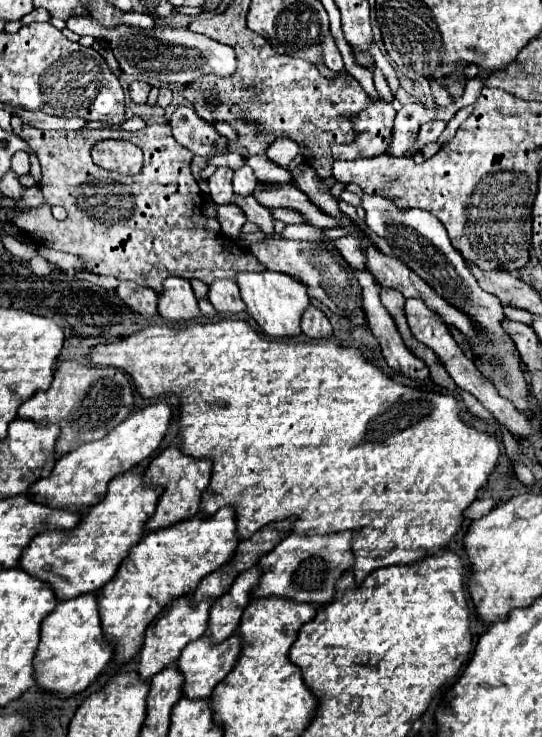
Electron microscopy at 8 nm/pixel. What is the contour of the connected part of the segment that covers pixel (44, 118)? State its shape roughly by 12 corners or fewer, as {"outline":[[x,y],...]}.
{"outline":[[18,109],[22,123],[36,129],[78,131],[84,119],[62,119]]}

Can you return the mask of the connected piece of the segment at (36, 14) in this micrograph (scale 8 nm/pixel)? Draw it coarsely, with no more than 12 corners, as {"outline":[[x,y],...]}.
{"outline":[[44,8],[34,10],[21,19],[22,25],[47,22],[51,18]]}

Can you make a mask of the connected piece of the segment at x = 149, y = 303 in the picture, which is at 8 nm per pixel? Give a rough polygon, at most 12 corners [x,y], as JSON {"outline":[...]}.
{"outline":[[120,281],[116,295],[144,319],[158,317],[158,295],[134,281]]}

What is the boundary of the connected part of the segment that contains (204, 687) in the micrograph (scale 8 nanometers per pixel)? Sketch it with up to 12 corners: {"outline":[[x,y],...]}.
{"outline":[[206,635],[178,659],[182,695],[208,699],[232,671],[240,637],[212,645]]}

